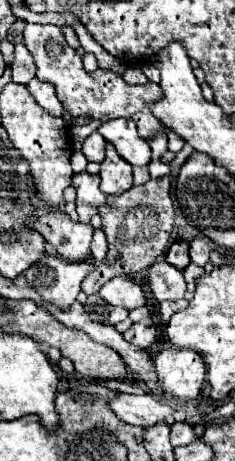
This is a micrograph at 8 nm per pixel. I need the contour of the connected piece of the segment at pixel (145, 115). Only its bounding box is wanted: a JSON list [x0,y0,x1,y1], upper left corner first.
[24,23,168,139]

